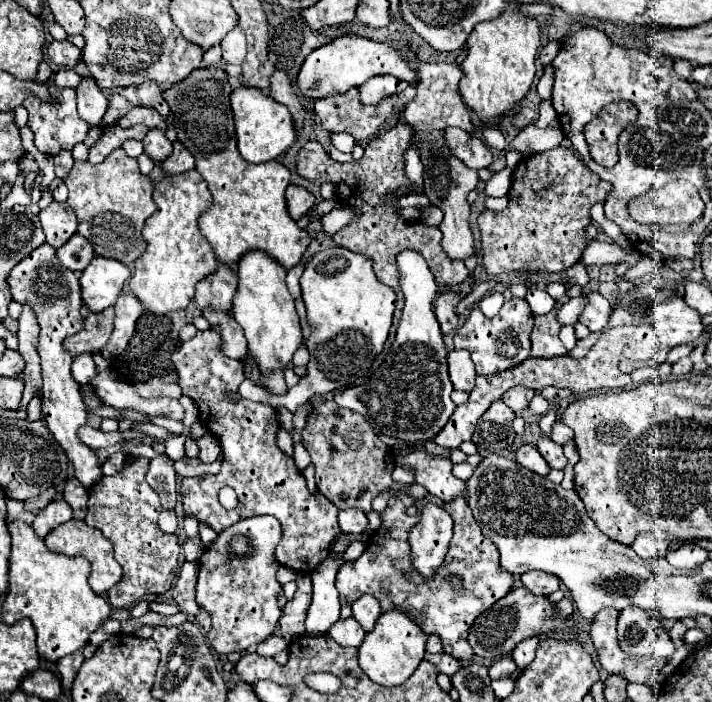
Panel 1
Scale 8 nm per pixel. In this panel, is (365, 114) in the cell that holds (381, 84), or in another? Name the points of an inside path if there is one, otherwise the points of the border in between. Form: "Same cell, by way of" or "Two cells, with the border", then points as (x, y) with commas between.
Two cells, with the border (359, 88), (360, 99), (365, 104), (376, 106), (383, 98), (400, 94), (410, 86)

